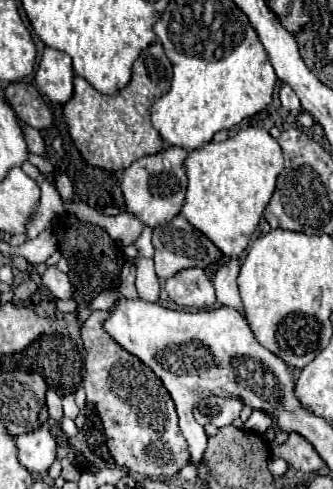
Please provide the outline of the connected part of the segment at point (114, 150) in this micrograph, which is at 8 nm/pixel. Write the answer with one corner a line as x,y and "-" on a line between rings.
155,42
141,52
133,66
133,78
129,86
117,96
101,94
85,78
75,78
75,94
63,106
65,120
75,146
91,166
99,166
109,172
123,172
135,160
165,150
165,140
153,128
149,110
157,98
169,92
171,76
171,62
165,56
161,42

